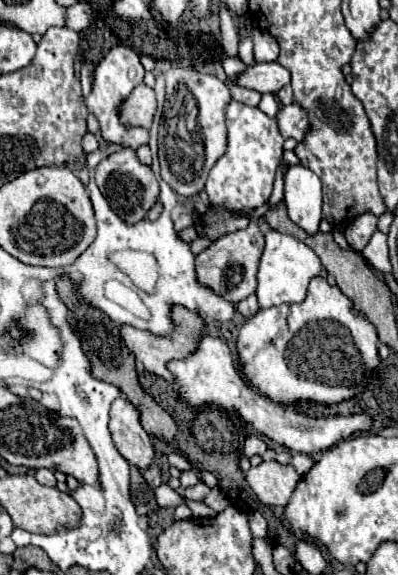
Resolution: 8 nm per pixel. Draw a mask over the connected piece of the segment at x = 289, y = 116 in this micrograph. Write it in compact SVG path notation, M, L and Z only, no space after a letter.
M297 103L281 107L281 111L277 115L277 123L279 123L279 131L285 139L293 137L297 141L303 141L303 137L309 131L307 113L303 113L303 109Z

